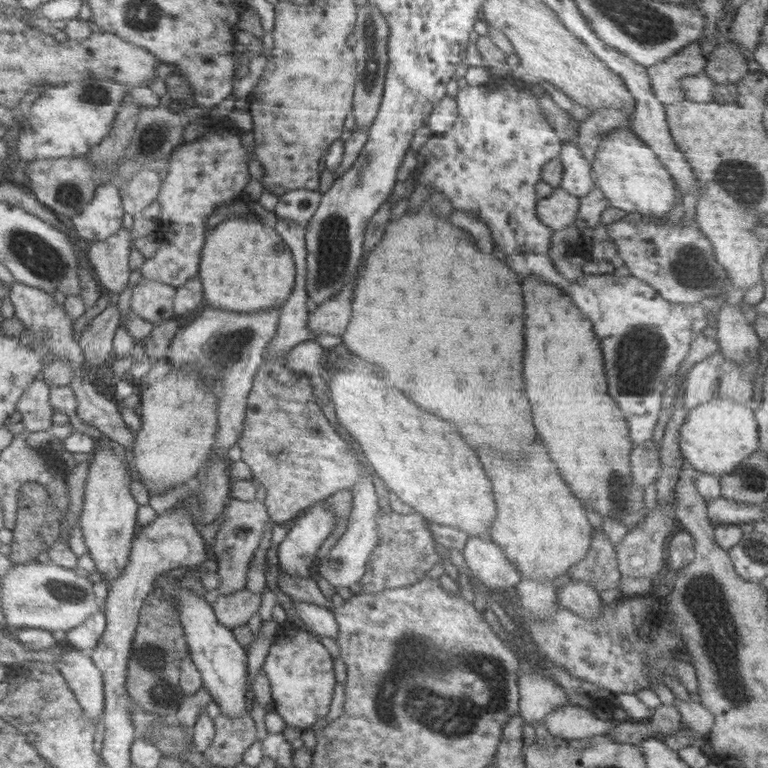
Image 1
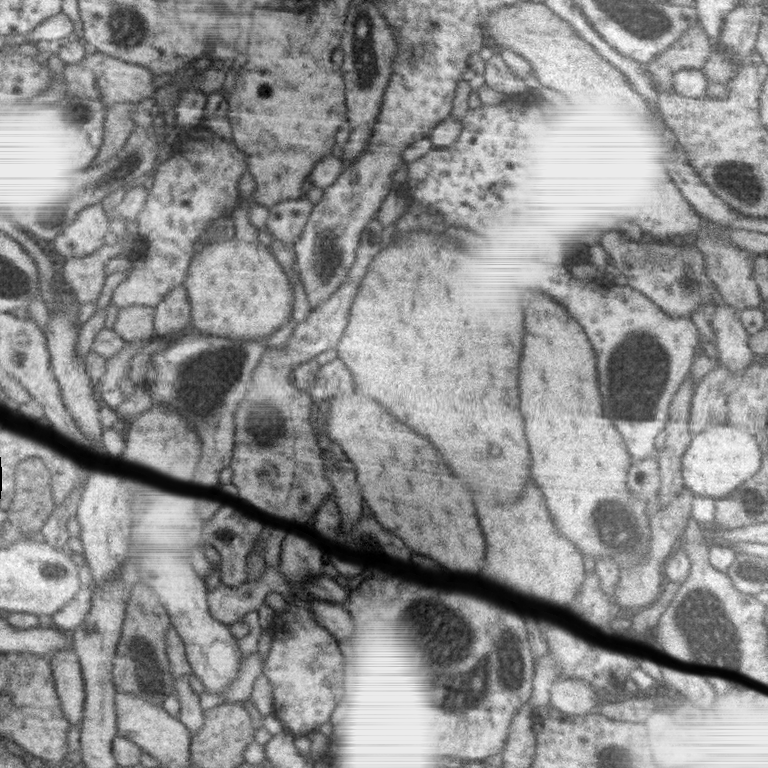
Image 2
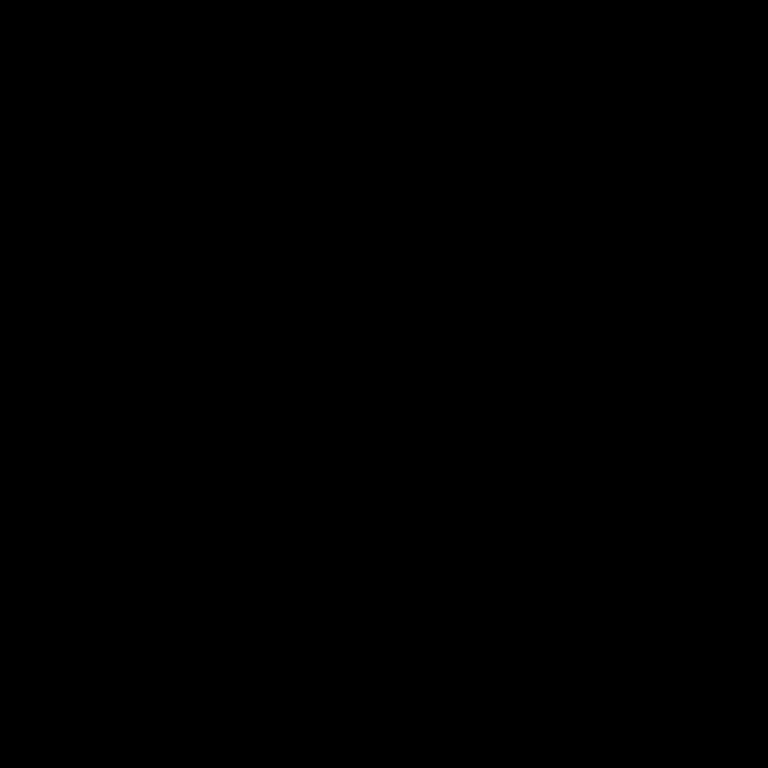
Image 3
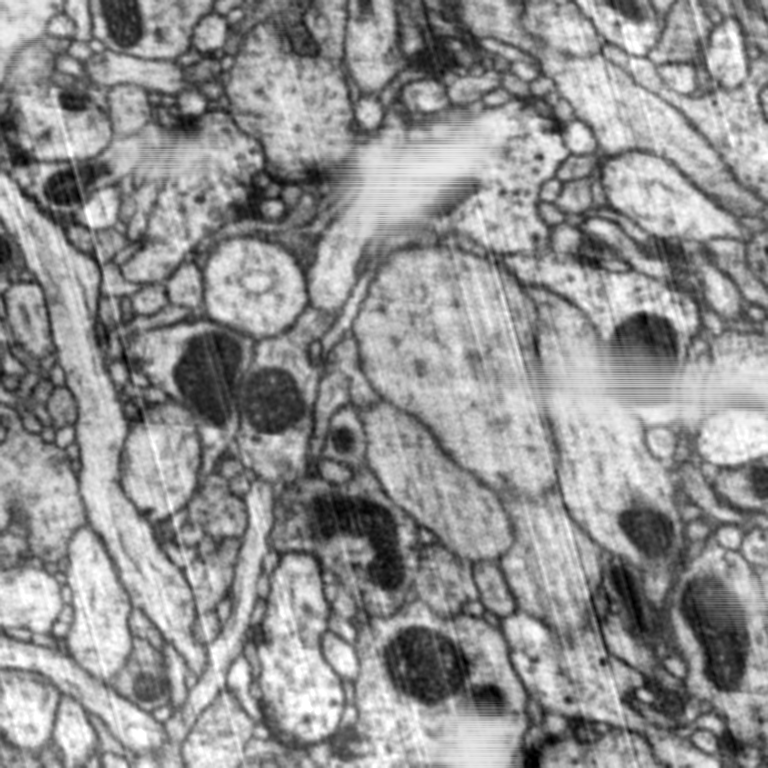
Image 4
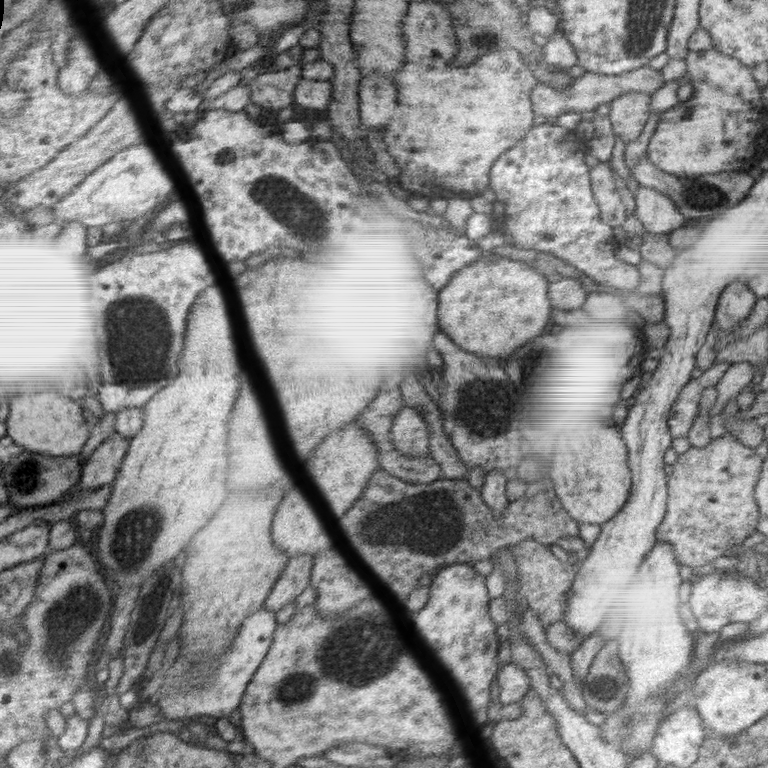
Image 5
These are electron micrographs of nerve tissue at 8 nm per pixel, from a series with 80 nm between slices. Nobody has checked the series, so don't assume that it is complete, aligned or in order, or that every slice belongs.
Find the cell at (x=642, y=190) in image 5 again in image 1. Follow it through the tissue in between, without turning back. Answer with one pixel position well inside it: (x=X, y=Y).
(x=98, y=222)

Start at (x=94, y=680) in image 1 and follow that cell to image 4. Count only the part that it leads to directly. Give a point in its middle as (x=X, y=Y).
(x=74, y=734)

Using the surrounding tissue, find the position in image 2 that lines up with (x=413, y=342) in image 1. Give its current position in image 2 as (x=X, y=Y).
(x=405, y=350)

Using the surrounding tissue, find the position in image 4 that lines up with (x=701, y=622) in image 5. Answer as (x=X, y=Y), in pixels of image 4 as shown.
(x=50, y=623)

